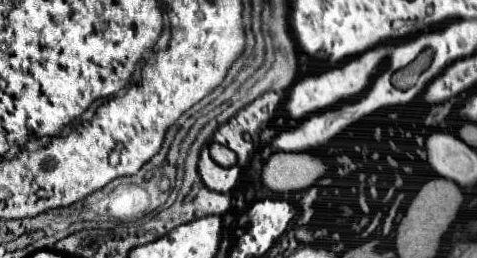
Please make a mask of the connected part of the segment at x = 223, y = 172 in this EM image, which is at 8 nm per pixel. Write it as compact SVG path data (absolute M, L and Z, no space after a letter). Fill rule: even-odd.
M200 160L200 176L202 182L210 188L210 190L218 190L218 192L230 192L238 180L240 180L240 166L230 166L230 168L220 168L214 162L212 164L204 164ZM204 166L204 168L202 168Z

